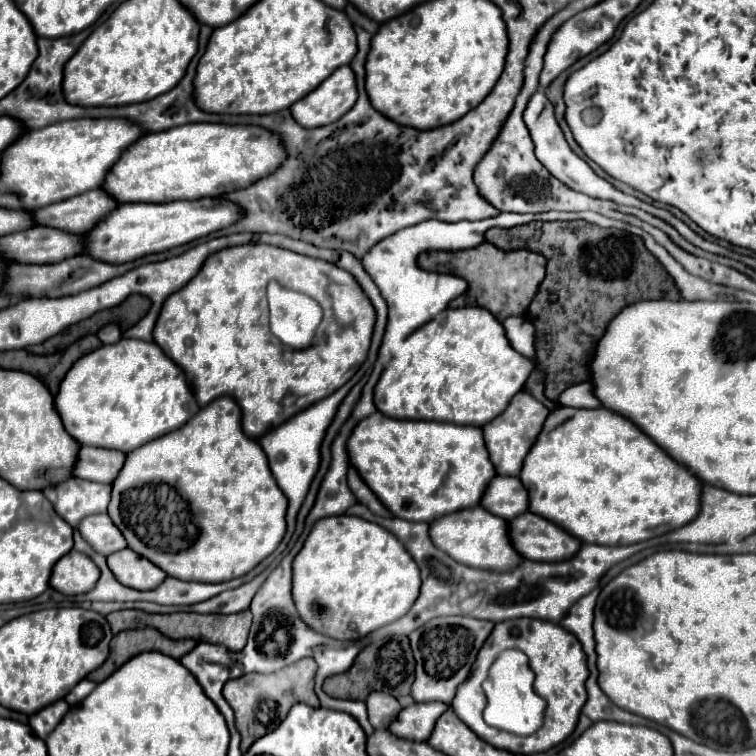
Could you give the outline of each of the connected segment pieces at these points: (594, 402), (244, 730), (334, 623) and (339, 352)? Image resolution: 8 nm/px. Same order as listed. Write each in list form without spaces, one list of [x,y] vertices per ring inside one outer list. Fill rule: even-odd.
[[[590,381],[584,383],[576,383],[572,387],[568,387],[562,395],[560,395],[560,405],[564,407],[586,407],[586,409],[594,409],[594,407],[602,407],[600,399],[594,395],[594,385]]]
[[[306,657],[302,661],[296,661],[294,665],[286,665],[286,669],[280,669],[278,673],[246,673],[246,677],[230,679],[224,685],[224,697],[230,703],[234,717],[236,717],[236,729],[242,737],[242,753],[248,751],[248,747],[268,731],[272,731],[278,721],[278,717],[286,717],[290,707],[294,703],[306,703],[310,707],[320,707],[320,701],[314,693],[314,675],[316,675],[316,661],[312,657]]]
[[[354,515],[320,519],[296,555],[292,595],[300,617],[318,633],[360,639],[404,617],[420,593],[420,573],[406,547],[390,531]]]
[[[248,243],[212,253],[202,265],[200,273],[178,293],[168,297],[156,321],[154,341],[174,363],[184,369],[200,407],[206,407],[210,401],[222,395],[234,397],[234,401],[242,407],[242,429],[246,435],[262,437],[262,433],[268,433],[274,429],[274,425],[282,425],[282,421],[288,421],[294,417],[294,413],[308,409],[308,405],[328,397],[352,379],[352,375],[368,359],[374,323],[376,309],[370,305],[370,299],[358,281],[354,281],[353,275],[351,277],[338,265],[274,245]],[[270,279],[280,281],[288,289],[306,293],[320,303],[324,309],[324,319],[318,327],[318,343],[296,351],[284,347],[276,337],[272,337],[266,323],[266,285]]]

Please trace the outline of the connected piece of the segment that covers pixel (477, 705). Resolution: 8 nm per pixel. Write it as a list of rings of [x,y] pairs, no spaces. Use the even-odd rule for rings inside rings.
[[[538,619],[502,621],[502,623],[494,625],[490,637],[486,639],[486,645],[482,645],[482,649],[478,651],[478,657],[476,657],[470,677],[462,685],[458,685],[458,693],[454,695],[452,709],[474,733],[478,733],[478,737],[482,737],[482,741],[486,741],[498,749],[506,749],[510,753],[534,755],[534,753],[542,753],[542,751],[550,749],[552,745],[562,743],[574,731],[580,709],[586,703],[586,679],[588,679],[586,653],[582,651],[580,641],[574,635],[570,635],[568,631],[564,631],[560,625],[550,623],[550,621],[538,621]],[[504,649],[520,649],[528,655],[530,667],[536,673],[534,691],[540,697],[544,697],[548,703],[542,729],[538,729],[538,733],[534,733],[530,737],[514,737],[510,733],[502,733],[502,731],[486,725],[482,719],[482,709],[486,705],[486,697],[484,697],[480,683],[484,681],[486,671],[492,665],[492,661]]]

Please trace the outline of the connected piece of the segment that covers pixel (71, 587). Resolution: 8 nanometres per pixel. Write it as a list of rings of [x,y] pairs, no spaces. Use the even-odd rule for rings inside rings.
[[[70,551],[64,555],[52,571],[50,585],[64,595],[78,595],[90,591],[98,581],[98,565],[84,553]]]

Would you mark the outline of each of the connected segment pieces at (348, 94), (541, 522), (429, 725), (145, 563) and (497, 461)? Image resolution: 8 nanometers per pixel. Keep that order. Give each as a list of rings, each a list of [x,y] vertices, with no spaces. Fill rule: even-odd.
[[[342,65],[342,69],[336,69],[326,81],[322,81],[322,85],[318,85],[318,89],[314,89],[314,93],[296,101],[290,111],[302,127],[320,127],[338,121],[352,109],[356,97],[354,71],[350,65]]]
[[[530,511],[510,521],[510,539],[514,549],[530,561],[566,561],[582,547],[562,527]]]
[[[440,701],[412,703],[400,711],[398,719],[394,719],[390,733],[412,741],[426,741],[434,729],[434,723],[446,709],[448,705],[442,705]]]
[[[130,547],[108,555],[108,567],[122,585],[138,591],[156,589],[168,577],[158,565],[134,553]]]
[[[520,391],[514,395],[514,399],[510,401],[510,405],[506,407],[506,411],[500,417],[496,417],[494,421],[490,421],[488,425],[482,427],[484,441],[488,445],[488,451],[490,451],[490,457],[492,457],[492,463],[496,467],[498,475],[514,475],[514,477],[520,475],[524,459],[530,453],[538,433],[542,431],[542,425],[544,425],[548,413],[550,411],[546,409],[546,405],[542,405],[532,395]]]

